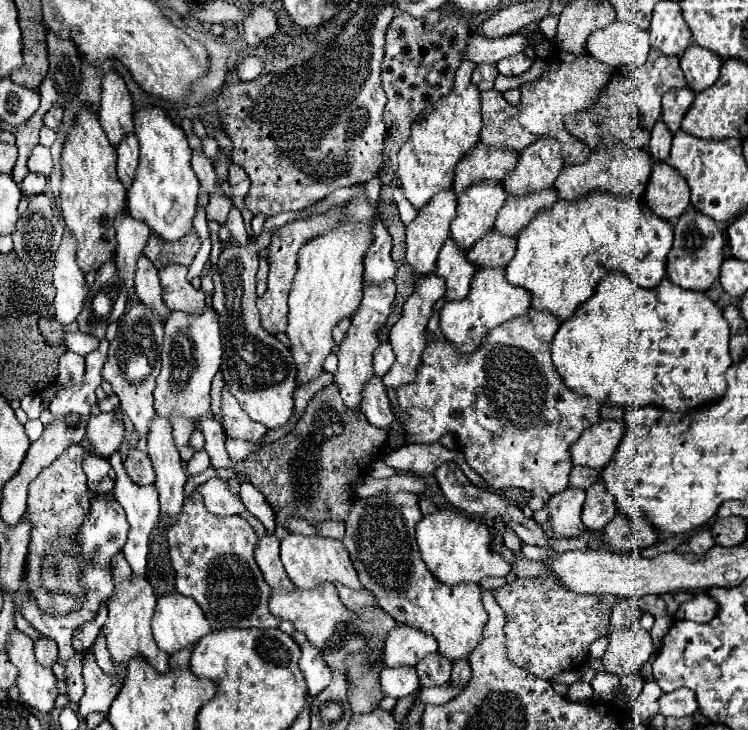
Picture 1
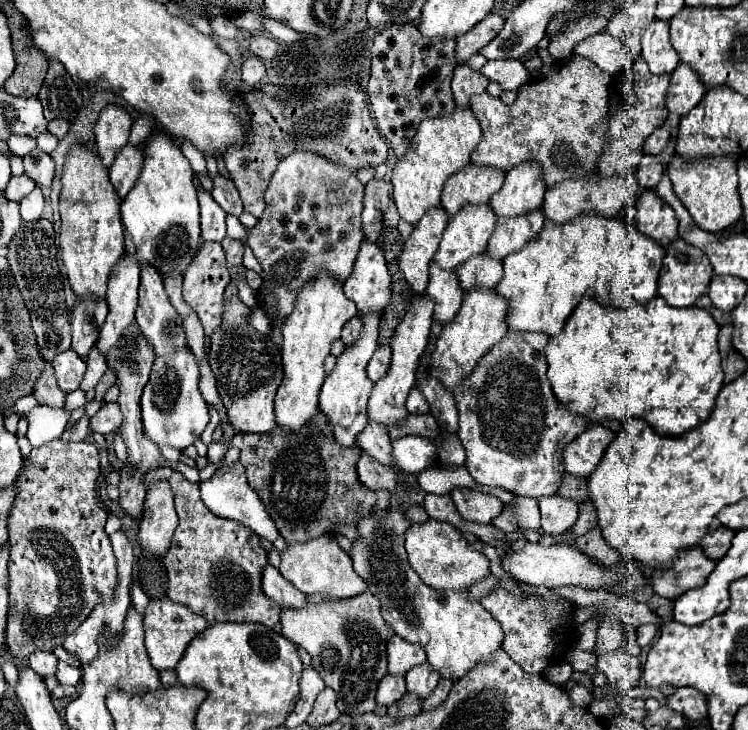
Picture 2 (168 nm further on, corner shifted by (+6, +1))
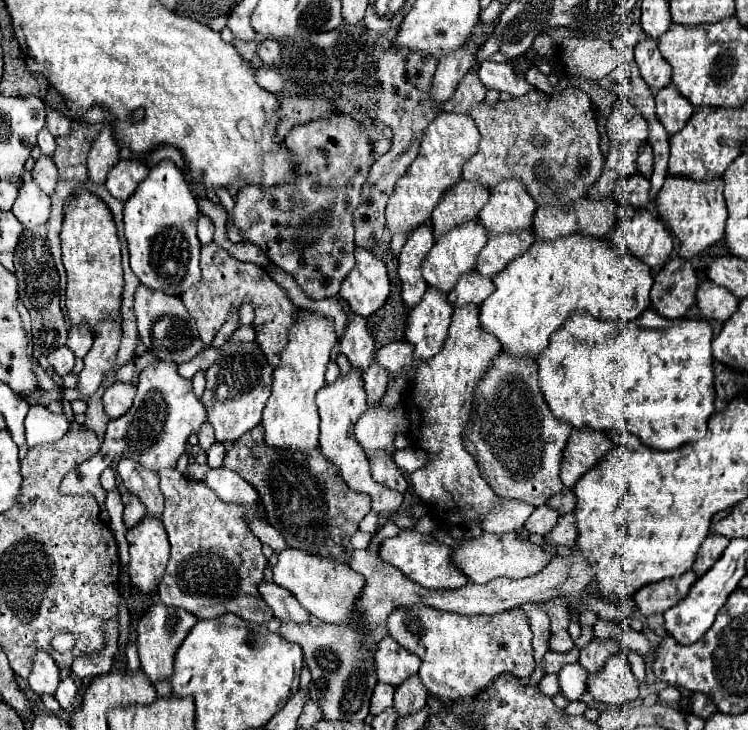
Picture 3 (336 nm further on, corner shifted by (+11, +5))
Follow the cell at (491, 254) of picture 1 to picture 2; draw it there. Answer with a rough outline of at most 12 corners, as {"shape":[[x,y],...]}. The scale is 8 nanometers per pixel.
{"shape":[[486,252],[468,258],[456,274],[464,290],[496,288],[502,260]]}

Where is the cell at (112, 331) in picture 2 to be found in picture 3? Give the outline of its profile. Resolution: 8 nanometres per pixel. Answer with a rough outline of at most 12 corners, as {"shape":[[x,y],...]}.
{"shape":[[101,320],[77,376],[81,400],[115,368],[121,322]]}

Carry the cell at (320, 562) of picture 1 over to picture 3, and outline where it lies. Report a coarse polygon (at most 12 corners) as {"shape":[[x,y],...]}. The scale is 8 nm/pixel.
{"shape":[[297,548],[279,554],[273,582],[309,614],[349,622],[365,578]]}

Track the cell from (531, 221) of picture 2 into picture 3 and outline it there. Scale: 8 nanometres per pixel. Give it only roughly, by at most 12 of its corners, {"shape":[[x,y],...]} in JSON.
{"shape":[[531,230],[491,236],[475,270],[493,278],[533,242]]}

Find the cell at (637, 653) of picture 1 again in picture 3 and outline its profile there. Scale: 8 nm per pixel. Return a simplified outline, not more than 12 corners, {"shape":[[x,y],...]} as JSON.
{"shape":[[619,652],[589,678],[601,704],[623,706],[639,696],[639,682]]}

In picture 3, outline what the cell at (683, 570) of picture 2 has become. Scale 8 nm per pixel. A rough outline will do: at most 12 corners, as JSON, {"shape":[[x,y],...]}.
{"shape":[[697,576],[649,584],[635,594],[643,616],[663,614],[687,596]]}

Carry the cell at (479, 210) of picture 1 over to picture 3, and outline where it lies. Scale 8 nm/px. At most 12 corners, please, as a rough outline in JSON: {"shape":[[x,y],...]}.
{"shape":[[467,222],[435,242],[421,266],[425,282],[449,294],[475,268],[487,238]]}

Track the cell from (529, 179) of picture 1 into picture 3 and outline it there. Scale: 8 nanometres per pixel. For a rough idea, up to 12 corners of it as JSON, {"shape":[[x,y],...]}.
{"shape":[[503,180],[479,212],[489,236],[531,228],[535,200]]}

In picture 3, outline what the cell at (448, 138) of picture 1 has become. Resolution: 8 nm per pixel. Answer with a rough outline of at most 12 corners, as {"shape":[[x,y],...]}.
{"shape":[[441,112],[387,204],[413,232],[477,152],[471,116]]}

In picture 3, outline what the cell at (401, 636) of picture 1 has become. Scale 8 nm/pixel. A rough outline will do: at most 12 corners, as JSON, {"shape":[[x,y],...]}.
{"shape":[[391,636],[373,656],[377,680],[399,686],[417,674],[421,658]]}

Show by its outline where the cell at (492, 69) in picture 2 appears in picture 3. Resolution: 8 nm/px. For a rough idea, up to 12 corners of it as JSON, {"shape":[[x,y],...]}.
{"shape":[[481,62],[485,88],[525,96],[535,90],[511,64]]}

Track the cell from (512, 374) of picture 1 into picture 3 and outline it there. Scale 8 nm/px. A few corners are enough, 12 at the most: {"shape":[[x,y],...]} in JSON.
{"shape":[[499,352],[475,388],[465,448],[499,498],[565,486],[573,426],[537,362]]}

